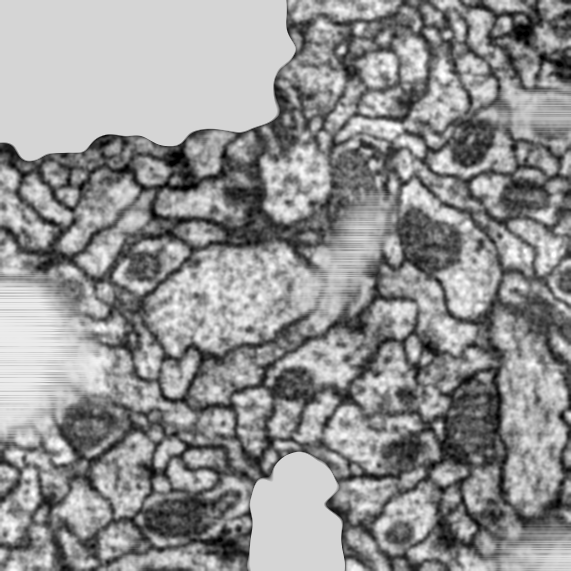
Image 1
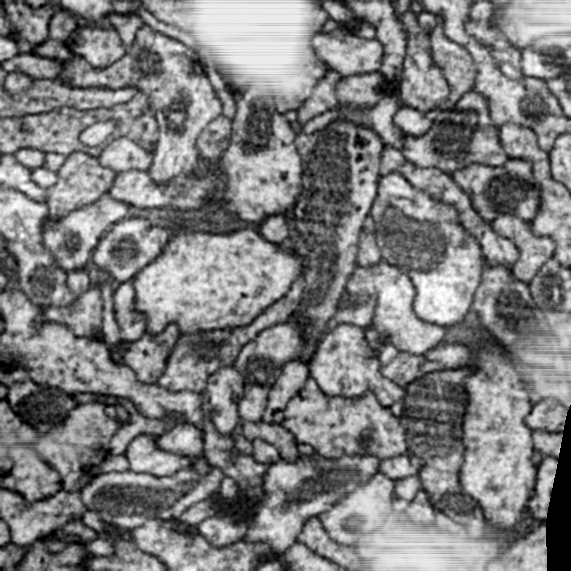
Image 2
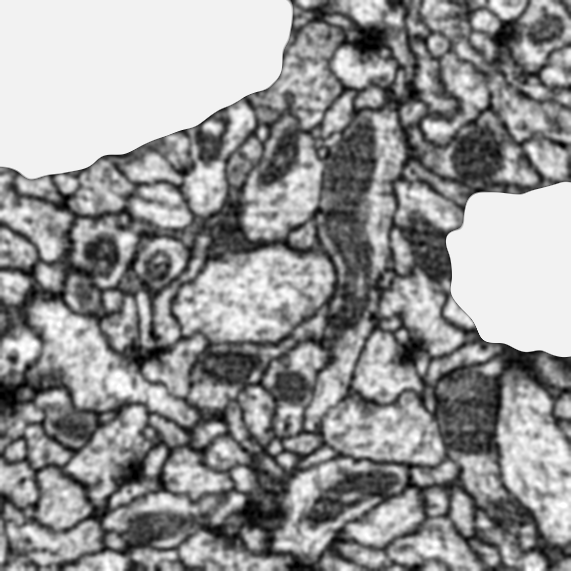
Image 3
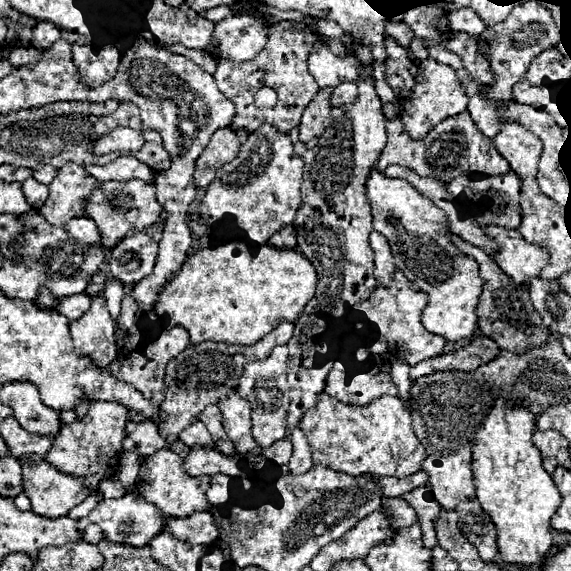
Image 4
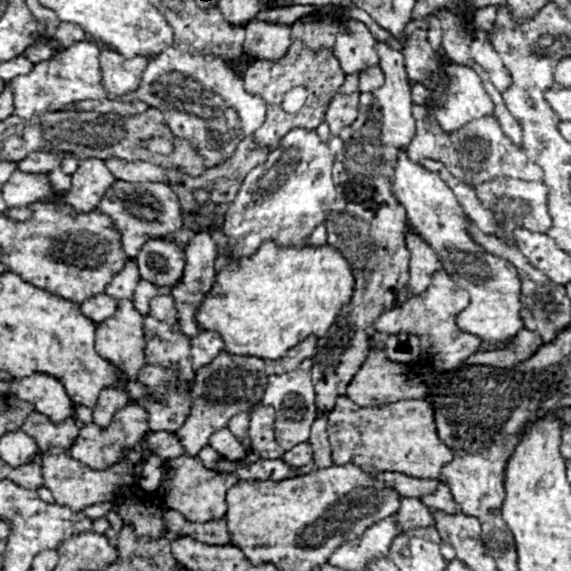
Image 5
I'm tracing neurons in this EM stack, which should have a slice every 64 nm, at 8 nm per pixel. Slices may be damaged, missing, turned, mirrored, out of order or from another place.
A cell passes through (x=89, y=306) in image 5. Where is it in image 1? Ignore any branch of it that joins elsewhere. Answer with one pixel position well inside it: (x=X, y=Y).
(x=105, y=290)

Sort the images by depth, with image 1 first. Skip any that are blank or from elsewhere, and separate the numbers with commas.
1, 2, 3, 4, 5

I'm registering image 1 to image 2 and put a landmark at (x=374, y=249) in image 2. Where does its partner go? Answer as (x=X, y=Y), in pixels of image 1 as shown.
(x=402, y=252)

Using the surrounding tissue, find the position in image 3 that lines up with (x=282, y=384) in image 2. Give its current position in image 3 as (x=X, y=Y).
(x=319, y=398)

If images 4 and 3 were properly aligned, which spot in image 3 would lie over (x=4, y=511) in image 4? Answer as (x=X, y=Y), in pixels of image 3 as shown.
(x=15, y=518)

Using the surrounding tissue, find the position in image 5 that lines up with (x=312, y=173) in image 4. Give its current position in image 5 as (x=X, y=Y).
(x=344, y=164)

